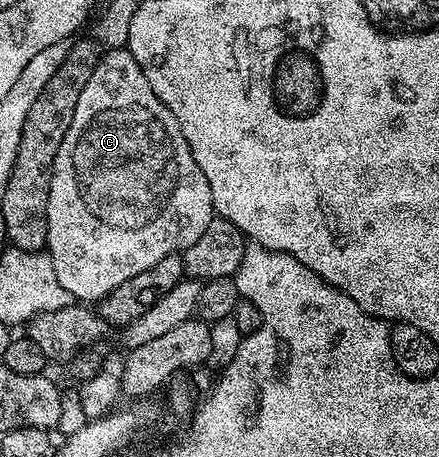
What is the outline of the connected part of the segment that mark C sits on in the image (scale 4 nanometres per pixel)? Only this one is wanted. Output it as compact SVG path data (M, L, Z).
M129 48L106 49L98 58L96 71L92 71L92 79L88 79L84 91L80 91L80 103L76 103L76 115L72 115L72 123L68 127L68 135L64 135L64 143L60 143L60 151L56 151L56 163L52 183L48 191L48 239L46 249L56 269L56 276L61 286L70 291L75 302L97 303L102 301L120 283L128 283L132 275L140 275L140 271L148 271L148 267L156 267L164 255L181 254L192 243L208 231L208 223L216 216L212 203L212 191L208 187L208 179L204 179L204 171L192 159L192 151L188 151L188 143L180 131L180 123L176 123L176 115L152 91L152 83L144 79L144 71L140 71L140 63L129 51Z

